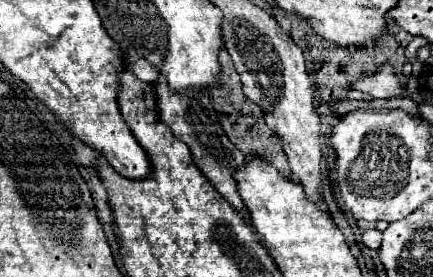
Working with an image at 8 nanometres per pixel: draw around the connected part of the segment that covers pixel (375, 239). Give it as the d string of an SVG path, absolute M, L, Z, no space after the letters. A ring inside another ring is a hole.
M369 229L363 233L362 242L371 250L377 249L382 242L382 232L377 229Z

